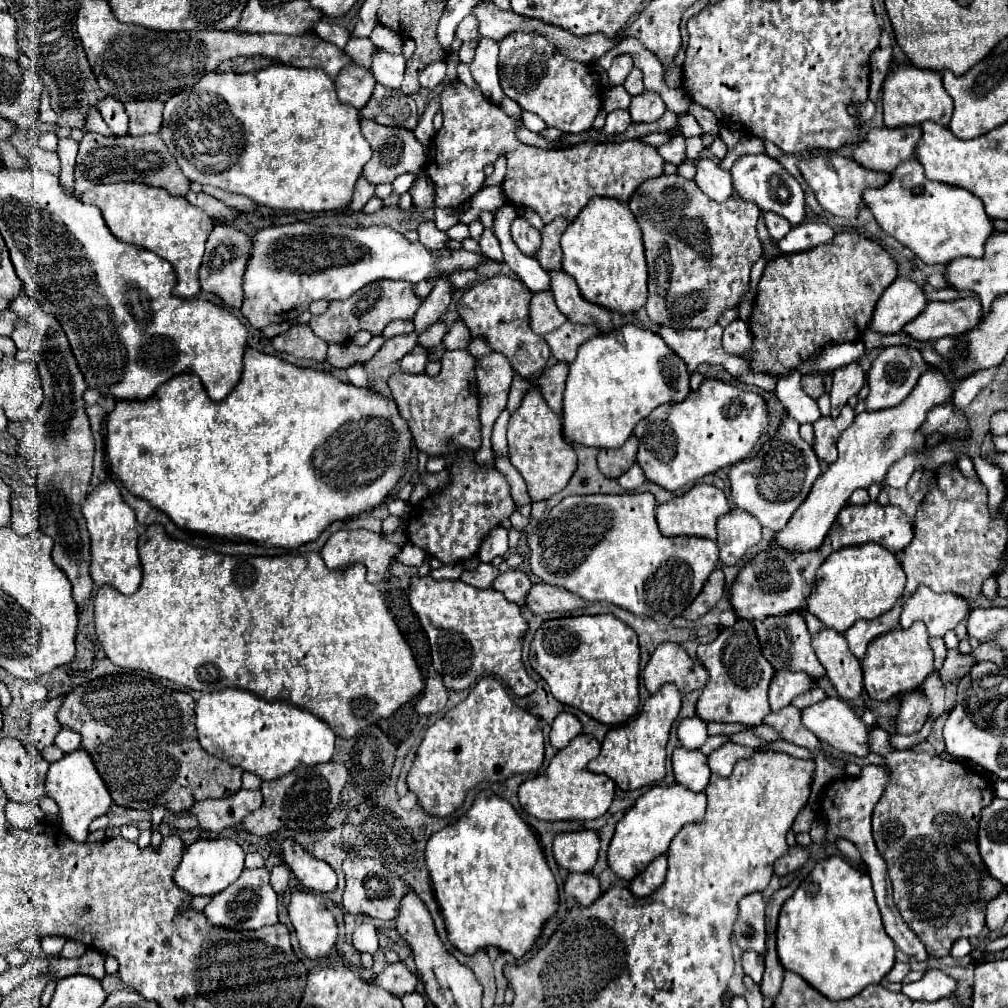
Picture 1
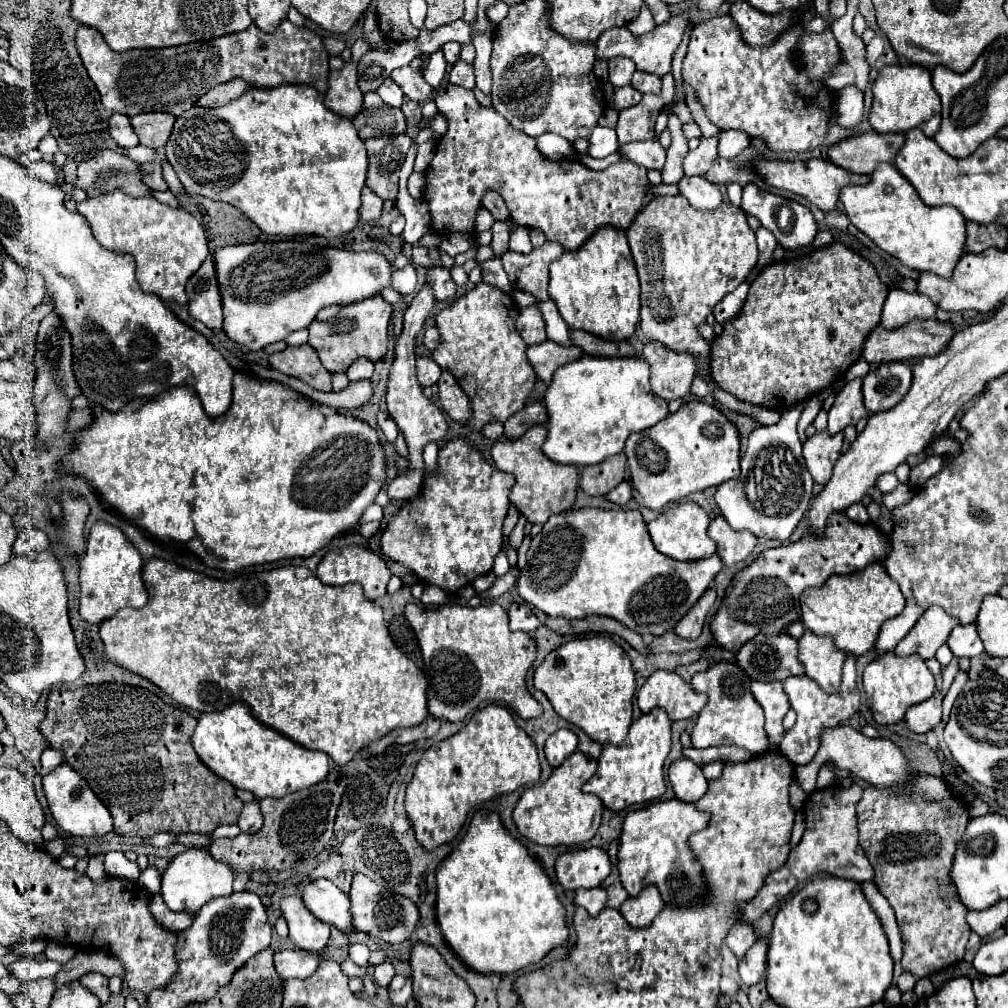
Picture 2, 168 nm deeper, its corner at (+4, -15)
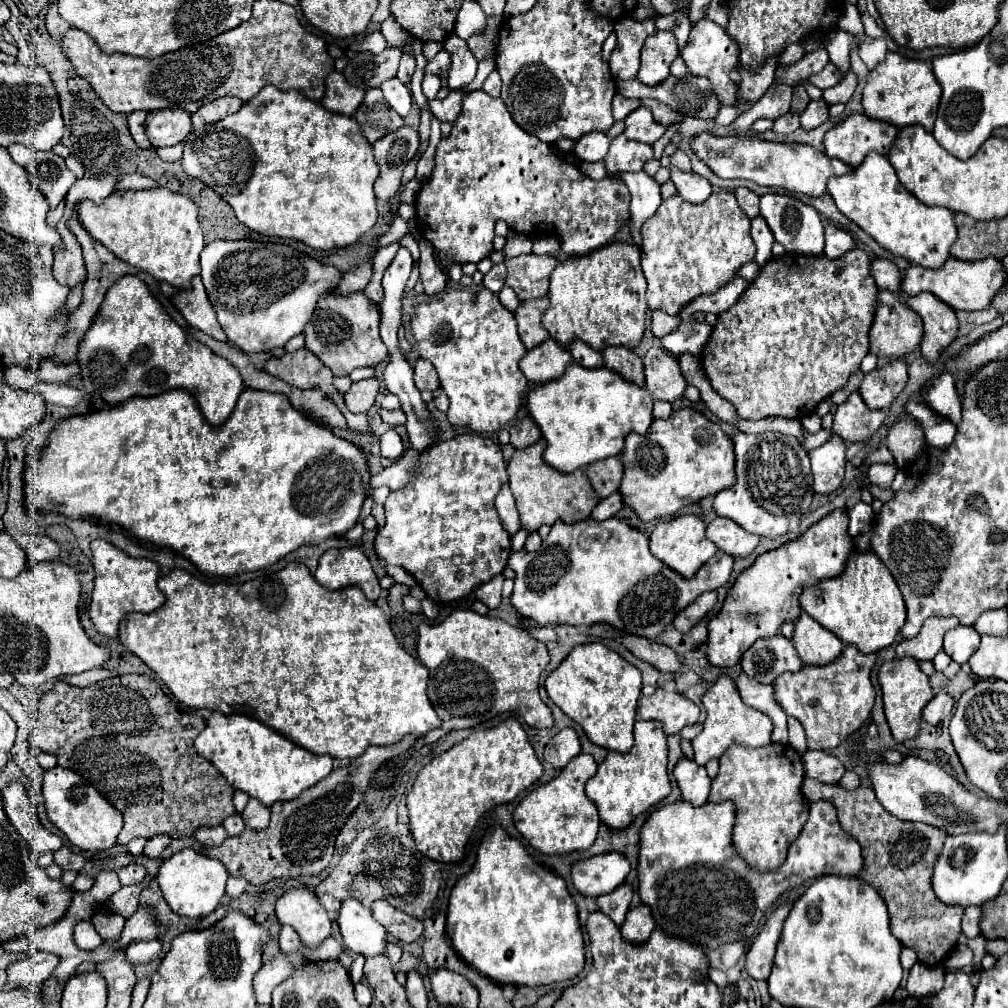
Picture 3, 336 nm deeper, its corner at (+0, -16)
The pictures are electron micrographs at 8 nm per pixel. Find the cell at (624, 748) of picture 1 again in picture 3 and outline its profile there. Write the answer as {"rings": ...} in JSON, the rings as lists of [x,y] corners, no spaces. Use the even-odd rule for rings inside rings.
{"rings":[[[637,720],[635,722],[635,744],[629,752],[609,752],[599,764],[597,774],[587,782],[585,794],[595,802],[601,822],[609,828],[623,830],[631,820],[649,810],[653,804],[669,796],[671,784],[667,776],[667,736],[661,722]]]}

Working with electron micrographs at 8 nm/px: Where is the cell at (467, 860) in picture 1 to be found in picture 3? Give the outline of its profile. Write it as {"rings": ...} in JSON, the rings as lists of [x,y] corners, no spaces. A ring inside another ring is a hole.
{"rings":[[[491,826],[483,836],[473,868],[459,876],[447,908],[447,936],[455,952],[479,974],[499,984],[551,984],[575,978],[585,964],[585,942],[577,918],[577,906],[567,892],[567,884],[555,872],[537,864],[519,840],[511,838],[501,826]]]}

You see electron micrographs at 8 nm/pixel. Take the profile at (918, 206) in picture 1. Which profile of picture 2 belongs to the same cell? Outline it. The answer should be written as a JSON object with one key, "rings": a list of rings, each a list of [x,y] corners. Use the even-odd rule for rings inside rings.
{"rings":[[[893,163],[877,165],[867,185],[845,185],[839,191],[839,201],[849,221],[861,233],[915,271],[931,271],[939,277],[949,277],[965,253],[965,217],[951,205],[925,207],[913,185]]]}

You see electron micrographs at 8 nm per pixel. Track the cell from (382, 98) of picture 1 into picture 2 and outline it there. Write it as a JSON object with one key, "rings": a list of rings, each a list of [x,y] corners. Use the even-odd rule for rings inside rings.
{"rings":[[[365,93],[363,107],[351,121],[361,139],[393,137],[405,133],[403,111],[383,103],[377,93]]]}

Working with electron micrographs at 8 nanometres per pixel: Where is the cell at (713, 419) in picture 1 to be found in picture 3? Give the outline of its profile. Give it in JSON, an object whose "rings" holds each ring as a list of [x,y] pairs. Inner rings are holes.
{"rings":[[[693,408],[675,410],[667,420],[653,420],[649,432],[643,436],[631,432],[625,438],[621,460],[625,474],[619,492],[625,496],[625,504],[633,508],[643,522],[671,516],[687,504],[715,496],[737,480],[733,440],[719,424]]]}

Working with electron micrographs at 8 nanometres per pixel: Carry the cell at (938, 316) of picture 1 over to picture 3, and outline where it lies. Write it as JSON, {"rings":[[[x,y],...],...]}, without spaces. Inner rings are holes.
{"rings":[[[879,292],[877,298],[879,298],[879,304],[869,332],[869,342],[871,342],[869,352],[875,356],[889,356],[889,358],[901,358],[911,354],[915,348],[921,346],[921,340],[923,340],[921,318],[913,310],[909,310],[899,296],[893,296],[891,292]]]}

